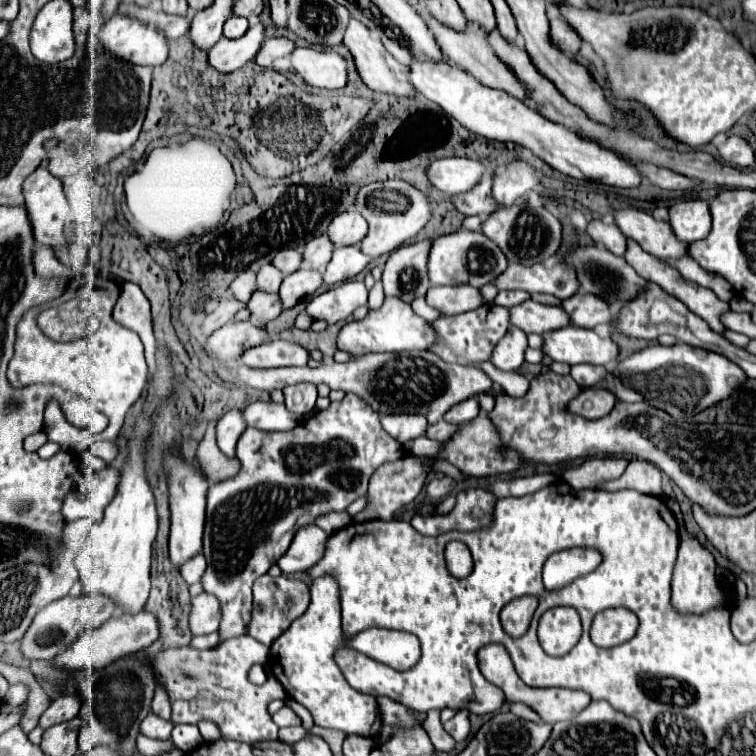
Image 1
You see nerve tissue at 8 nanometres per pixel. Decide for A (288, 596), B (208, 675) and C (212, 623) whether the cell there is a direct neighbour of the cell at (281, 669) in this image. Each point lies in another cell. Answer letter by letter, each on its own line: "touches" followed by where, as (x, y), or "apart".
A: touches (296, 617)
B: touches (280, 683)
C: apart

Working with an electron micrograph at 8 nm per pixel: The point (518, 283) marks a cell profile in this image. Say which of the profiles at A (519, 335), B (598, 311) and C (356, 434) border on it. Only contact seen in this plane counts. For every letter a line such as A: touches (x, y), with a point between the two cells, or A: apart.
A: apart
B: touches (571, 295)
C: apart

